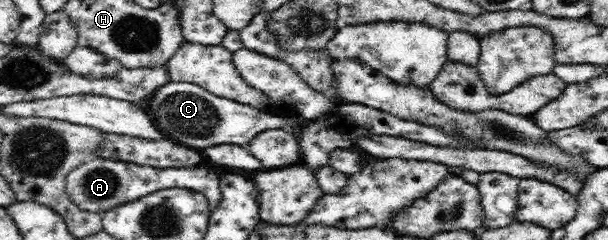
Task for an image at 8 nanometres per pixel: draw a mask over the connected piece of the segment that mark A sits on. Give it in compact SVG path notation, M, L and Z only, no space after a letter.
M91 157L88 162L81 163L70 171L65 179L65 192L76 204L78 209L98 213L107 213L115 207L146 197L156 191L167 190L172 187L197 191L207 201L209 215L212 216L222 201L220 175L202 163L186 165L186 167L144 167L136 163L124 163L120 160Z

